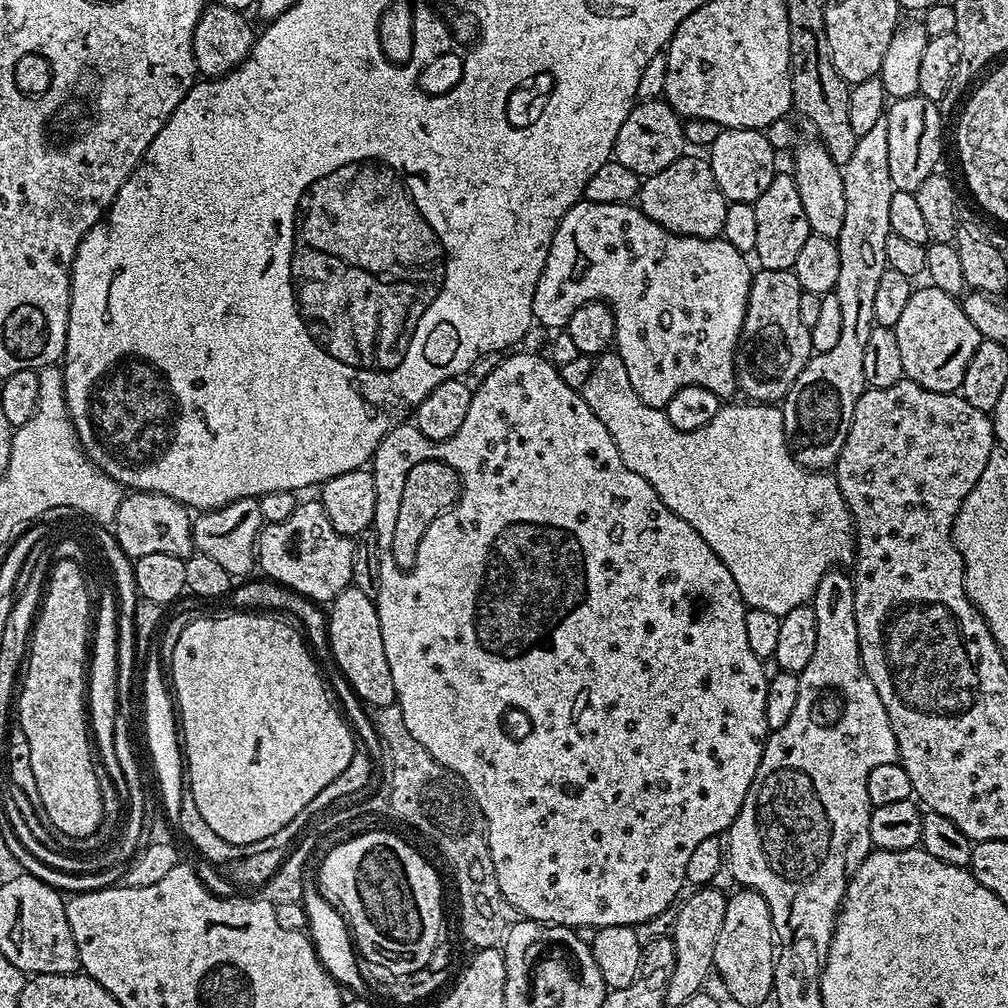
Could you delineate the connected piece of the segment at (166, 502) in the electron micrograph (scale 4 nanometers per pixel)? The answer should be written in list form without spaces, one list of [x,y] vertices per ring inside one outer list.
[[[132,490],[121,499],[116,511],[116,544],[121,553],[133,561],[146,554],[174,554],[187,558],[194,552],[191,526],[193,519],[193,513],[189,509],[166,494]]]

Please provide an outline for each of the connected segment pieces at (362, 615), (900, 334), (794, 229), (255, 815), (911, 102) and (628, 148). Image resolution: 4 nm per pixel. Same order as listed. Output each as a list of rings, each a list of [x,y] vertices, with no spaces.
[[[349,586],[331,601],[327,618],[331,659],[336,660],[349,686],[369,704],[369,709],[375,710],[396,703],[394,678],[390,678],[390,662],[386,662],[386,650],[382,646],[382,626],[378,622],[375,599]]]
[[[931,286],[917,287],[902,309],[902,318],[898,318],[895,329],[907,379],[935,392],[959,389],[966,366],[974,358],[974,350],[978,350],[982,337],[974,330],[974,322],[966,318],[957,297]]]
[[[778,174],[762,190],[762,194],[754,202],[758,214],[758,246],[754,260],[760,268],[766,270],[792,270],[796,267],[798,253],[802,250],[806,238],[812,235],[812,227],[806,218],[806,210],[802,206],[802,194],[798,194],[796,177],[791,174]]]
[[[232,610],[229,616],[208,616],[197,618],[190,622],[183,630],[181,637],[178,638],[178,644],[174,647],[173,662],[170,667],[170,688],[174,693],[174,704],[178,709],[178,728],[182,733],[182,753],[183,759],[186,761],[186,784],[190,791],[194,794],[194,802],[198,806],[198,814],[202,814],[202,818],[206,818],[206,822],[210,825],[210,830],[214,830],[214,834],[218,834],[218,838],[226,838],[226,842],[234,842],[235,844],[253,844],[262,838],[270,838],[274,834],[278,834],[278,830],[282,830],[282,826],[293,823],[303,808],[307,809],[311,805],[314,798],[318,798],[318,794],[322,794],[322,790],[326,790],[326,786],[330,786],[330,782],[334,782],[334,778],[338,778],[338,774],[342,774],[342,770],[346,770],[346,766],[350,766],[350,758],[358,751],[358,744],[352,737],[352,732],[348,729],[349,721],[347,719],[338,722],[336,716],[331,716],[328,709],[328,700],[322,699],[320,692],[320,675],[312,673],[312,668],[308,664],[310,661],[310,652],[307,647],[302,646],[302,636],[299,631],[293,632],[293,625],[287,619],[281,618],[276,614],[261,614],[255,610]]]
[[[907,96],[901,100],[892,100],[886,108],[888,121],[888,139],[890,141],[890,178],[892,187],[897,192],[915,192],[932,172],[937,171],[940,160],[940,139],[944,136],[944,128],[940,125],[940,107],[935,100],[928,100],[925,96]]]
[[[659,100],[639,101],[622,124],[615,138],[613,157],[622,166],[641,176],[652,176],[685,153],[683,119],[677,115],[668,102]]]

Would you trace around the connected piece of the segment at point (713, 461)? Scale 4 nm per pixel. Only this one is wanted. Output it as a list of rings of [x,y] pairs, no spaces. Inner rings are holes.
[[[614,350],[595,357],[590,378],[586,378],[578,391],[586,406],[598,414],[598,422],[610,430],[610,438],[614,438],[622,462],[626,462],[634,474],[646,478],[665,506],[694,526],[706,546],[722,558],[748,608],[770,610],[770,614],[782,617],[795,607],[808,604],[818,582],[822,582],[822,574],[833,571],[839,560],[853,555],[852,515],[842,498],[842,490],[838,490],[835,475],[812,471],[796,461],[784,433],[783,411],[775,403],[728,402],[706,426],[689,432],[678,430],[663,408],[646,406],[646,402],[638,398],[634,386],[630,386],[626,366],[622,366],[622,358]]]

